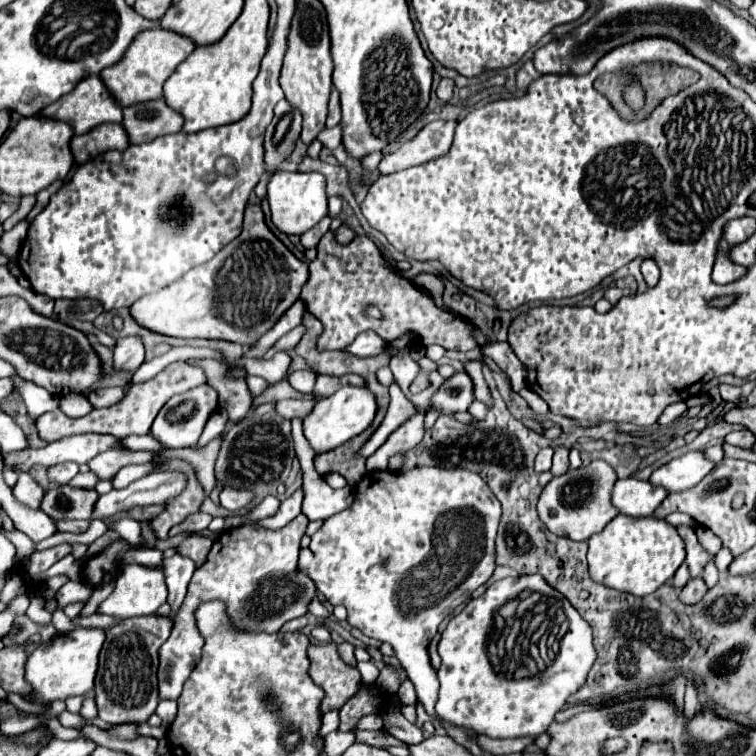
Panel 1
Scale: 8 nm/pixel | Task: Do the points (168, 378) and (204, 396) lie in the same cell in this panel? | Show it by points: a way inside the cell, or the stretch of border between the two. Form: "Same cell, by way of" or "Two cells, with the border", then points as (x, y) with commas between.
Two cells, with the border (150, 433), (155, 417), (157, 417), (163, 405), (171, 397), (208, 384)

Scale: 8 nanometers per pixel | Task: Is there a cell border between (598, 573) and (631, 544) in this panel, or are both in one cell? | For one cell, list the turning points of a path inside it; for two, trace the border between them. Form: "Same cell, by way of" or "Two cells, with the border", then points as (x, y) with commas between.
Same cell, by way of (617, 555)

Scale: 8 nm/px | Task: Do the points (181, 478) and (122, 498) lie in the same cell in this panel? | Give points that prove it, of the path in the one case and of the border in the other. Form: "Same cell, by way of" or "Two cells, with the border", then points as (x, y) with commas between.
Same cell, by way of (155, 481), (132, 489), (122, 497)

